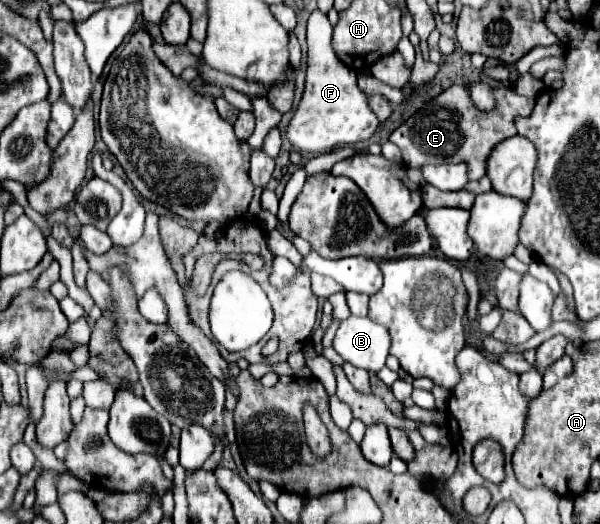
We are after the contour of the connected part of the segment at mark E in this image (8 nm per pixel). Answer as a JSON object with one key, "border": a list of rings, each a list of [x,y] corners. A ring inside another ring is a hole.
{"border":[[[454,84],[434,100],[424,104],[400,128],[396,128],[390,134],[390,142],[394,142],[402,150],[406,166],[416,168],[426,162],[434,164],[462,162],[468,166],[468,178],[478,180],[486,176],[486,158],[490,150],[498,142],[516,134],[514,118],[530,116],[534,110],[534,98],[520,96],[508,86],[494,88],[494,98],[496,98],[496,110],[482,112],[472,104],[470,94],[466,94],[466,88],[462,84]]]}

